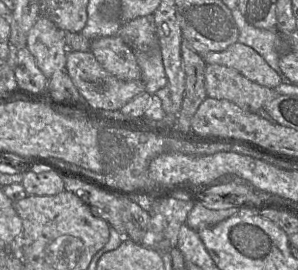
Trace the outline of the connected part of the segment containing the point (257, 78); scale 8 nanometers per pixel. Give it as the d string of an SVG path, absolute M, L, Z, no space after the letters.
M238 41L224 51L206 53L203 59L207 65L231 67L247 79L270 89L282 83L281 75L259 53Z

